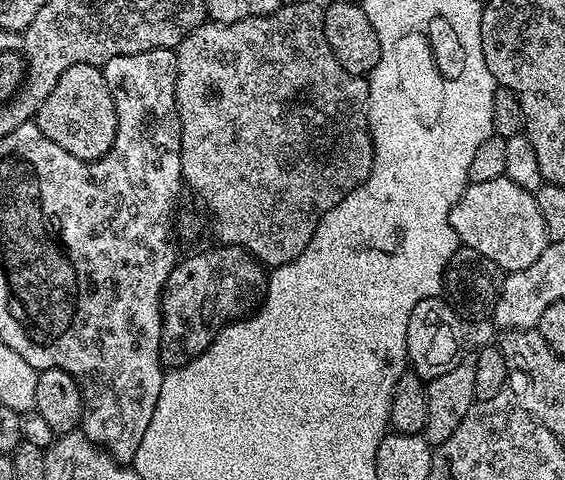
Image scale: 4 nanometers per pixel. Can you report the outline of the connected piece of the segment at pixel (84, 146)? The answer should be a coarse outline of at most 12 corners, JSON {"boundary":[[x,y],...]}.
{"boundary":[[71,66],[35,123],[80,160],[111,150],[117,115],[104,71]]}

